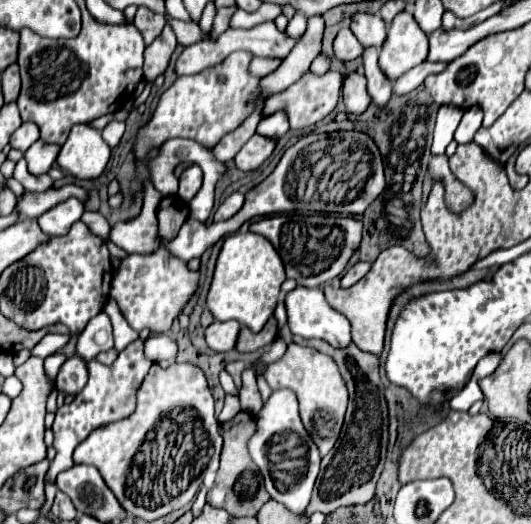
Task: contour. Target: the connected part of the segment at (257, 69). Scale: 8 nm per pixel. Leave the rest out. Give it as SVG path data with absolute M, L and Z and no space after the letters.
M254 58L250 64L250 70L256 76L266 76L266 74L274 72L280 66L280 62L282 62L280 58Z

